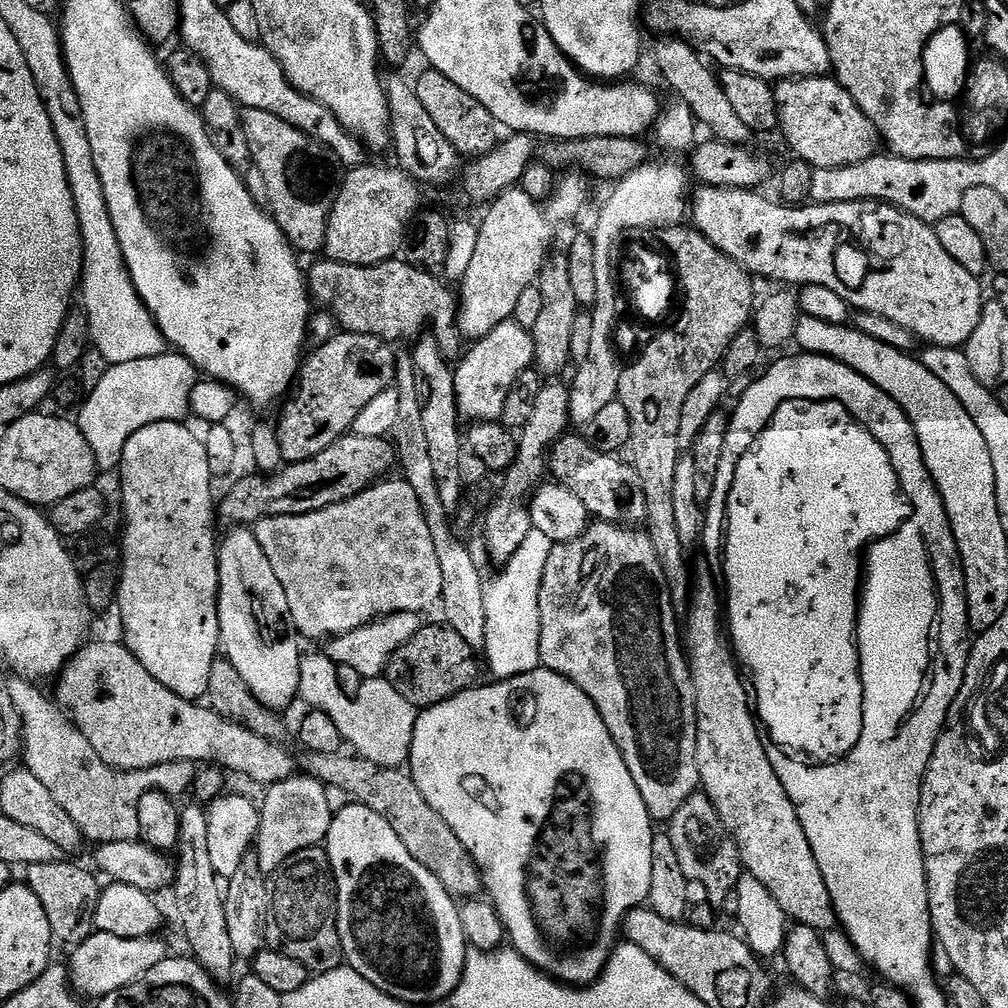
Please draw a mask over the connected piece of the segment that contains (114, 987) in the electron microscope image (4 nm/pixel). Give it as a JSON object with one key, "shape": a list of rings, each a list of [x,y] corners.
{"shape":[[[93,931],[71,949],[70,983],[81,997],[103,998],[144,979],[169,955],[168,948],[156,936],[118,938],[109,932]]]}

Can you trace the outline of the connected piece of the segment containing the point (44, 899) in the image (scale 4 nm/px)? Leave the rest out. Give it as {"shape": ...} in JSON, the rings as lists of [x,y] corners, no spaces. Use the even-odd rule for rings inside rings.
{"shape":[[[64,863],[21,864],[15,869],[14,876],[19,883],[34,890],[38,902],[42,902],[42,910],[46,910],[46,918],[50,922],[53,941],[60,943],[61,940],[67,946],[72,946],[85,935],[84,920],[86,924],[86,917],[100,897],[102,888],[96,885],[97,877],[91,871],[88,873],[76,864]]]}

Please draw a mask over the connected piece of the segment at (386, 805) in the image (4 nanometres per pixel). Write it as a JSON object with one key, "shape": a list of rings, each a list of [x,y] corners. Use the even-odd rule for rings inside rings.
{"shape":[[[305,751],[303,755],[299,757],[299,767],[313,780],[329,789],[345,792],[349,801],[366,806],[374,810],[374,814],[386,818],[406,850],[410,851],[410,856],[430,870],[453,899],[475,899],[483,893],[479,865],[473,862],[457,835],[442,822],[441,816],[422,798],[421,791],[407,771],[383,768],[355,754],[344,756],[343,751],[334,754]]]}

